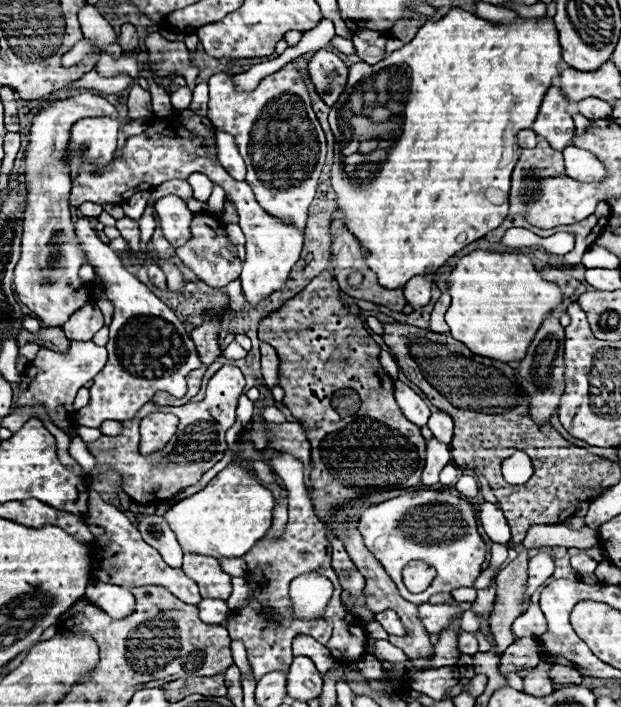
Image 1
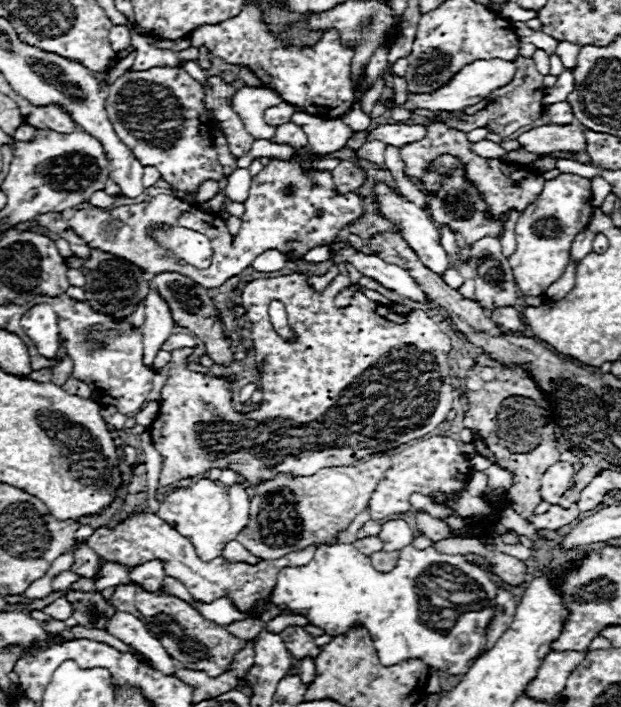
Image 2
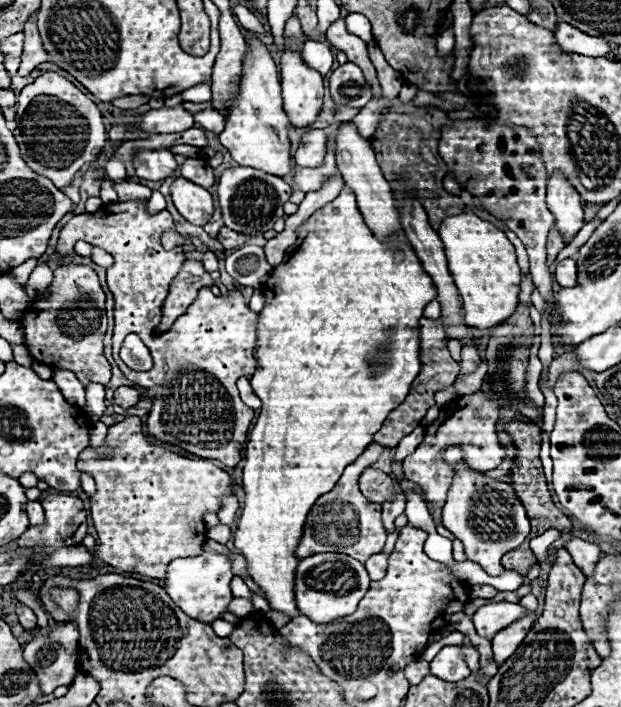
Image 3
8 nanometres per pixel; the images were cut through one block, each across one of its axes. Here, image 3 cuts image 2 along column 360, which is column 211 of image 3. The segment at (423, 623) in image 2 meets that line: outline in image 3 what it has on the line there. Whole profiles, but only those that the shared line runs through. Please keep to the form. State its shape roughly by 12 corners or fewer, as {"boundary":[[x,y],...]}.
{"boundary":[[204,552],[168,564],[166,592],[212,624],[232,602],[232,564]]}

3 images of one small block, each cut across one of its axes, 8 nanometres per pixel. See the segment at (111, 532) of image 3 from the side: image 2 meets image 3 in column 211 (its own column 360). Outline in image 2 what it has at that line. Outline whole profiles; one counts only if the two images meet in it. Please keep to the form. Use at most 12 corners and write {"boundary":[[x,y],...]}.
{"boundary":[[390,468],[278,476],[256,486],[236,540],[274,560],[334,544]]}

